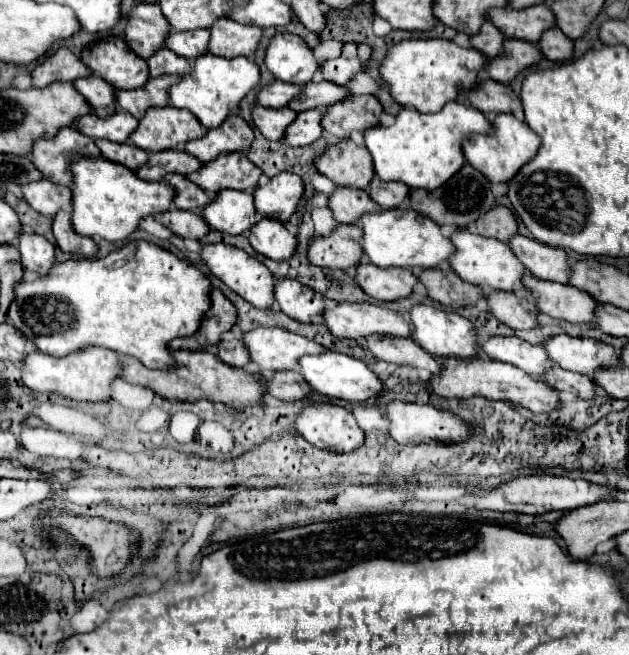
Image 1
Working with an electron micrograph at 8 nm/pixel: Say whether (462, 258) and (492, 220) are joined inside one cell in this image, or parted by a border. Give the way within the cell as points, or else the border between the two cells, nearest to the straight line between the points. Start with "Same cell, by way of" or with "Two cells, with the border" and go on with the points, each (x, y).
Two cells, with the border (472, 227), (473, 231), (475, 231), (475, 233), (478, 233), (480, 236), (496, 238), (496, 240), (500, 240), (500, 242), (508, 243)

